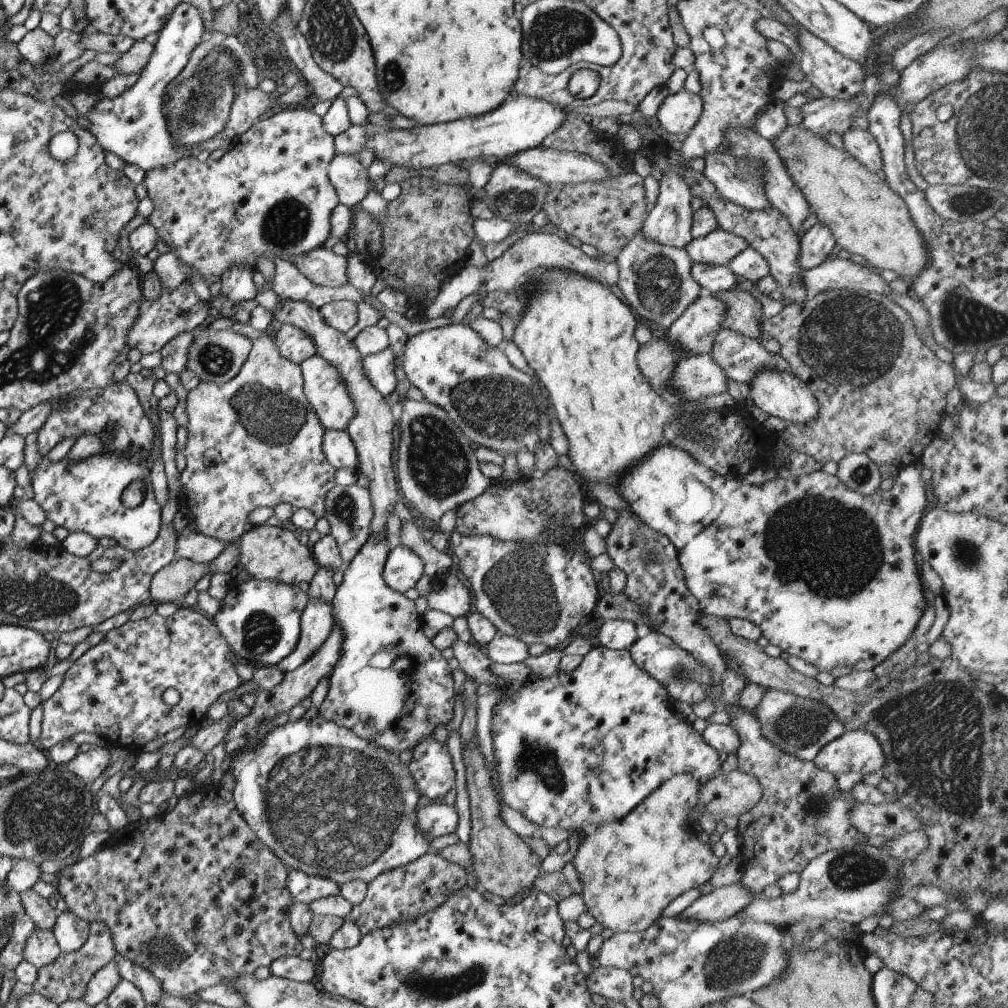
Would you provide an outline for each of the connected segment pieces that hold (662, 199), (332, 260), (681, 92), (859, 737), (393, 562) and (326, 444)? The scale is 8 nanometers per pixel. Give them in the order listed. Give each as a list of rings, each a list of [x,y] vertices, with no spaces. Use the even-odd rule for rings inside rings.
[[[677,168],[667,170],[662,174],[658,184],[657,200],[652,207],[649,207],[644,220],[641,234],[649,240],[655,240],[663,246],[672,246],[683,249],[692,239],[690,235],[690,224],[692,220],[692,211],[689,207],[689,201],[692,199],[691,192],[687,184],[683,182],[683,174],[677,172]]]
[[[323,247],[311,250],[309,254],[303,254],[303,258],[287,258],[287,262],[295,265],[295,268],[305,276],[309,282],[317,284],[321,287],[336,287],[347,284],[349,280],[347,260],[342,255],[335,255],[332,251],[326,250]]]
[[[681,88],[663,98],[655,118],[663,131],[669,134],[685,134],[695,126],[701,111],[700,96]]]
[[[864,730],[844,732],[828,742],[812,760],[817,768],[838,776],[856,772],[862,776],[881,769],[884,763],[882,746]]]
[[[397,545],[386,556],[382,577],[391,590],[402,593],[413,588],[423,573],[423,562],[419,556]]]
[[[324,430],[321,450],[327,462],[338,468],[357,469],[357,452],[346,430]]]

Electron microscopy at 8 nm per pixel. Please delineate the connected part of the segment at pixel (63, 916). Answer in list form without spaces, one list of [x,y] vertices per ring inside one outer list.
[[[69,911],[57,913],[52,933],[61,953],[74,953],[87,940],[88,922]]]

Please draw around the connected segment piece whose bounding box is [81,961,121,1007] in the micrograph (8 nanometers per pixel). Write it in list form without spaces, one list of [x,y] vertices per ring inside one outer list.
[[[109,962],[109,964],[106,964],[103,968],[99,968],[95,974],[91,975],[90,981],[85,986],[85,992],[83,992],[81,1000],[87,1006],[97,1006],[98,1002],[105,1000],[107,995],[111,994],[111,990],[119,984],[120,980],[116,962]]]

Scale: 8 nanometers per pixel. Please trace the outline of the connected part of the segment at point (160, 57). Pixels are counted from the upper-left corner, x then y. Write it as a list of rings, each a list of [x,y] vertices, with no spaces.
[[[179,3],[161,28],[155,44],[152,45],[153,52],[135,84],[131,84],[123,94],[115,98],[100,98],[83,114],[89,122],[87,130],[104,152],[115,154],[124,163],[134,164],[143,172],[163,168],[179,158],[193,156],[191,149],[183,147],[183,150],[177,150],[171,144],[161,106],[167,84],[183,70],[191,50],[201,42],[201,34],[203,20],[199,10],[191,4]]]

